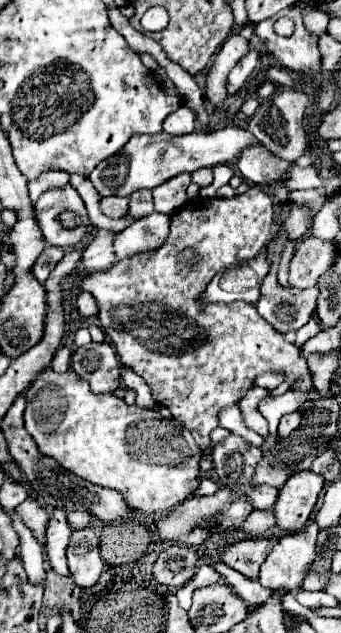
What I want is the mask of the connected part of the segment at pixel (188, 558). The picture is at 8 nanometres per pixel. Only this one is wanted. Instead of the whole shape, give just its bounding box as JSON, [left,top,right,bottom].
[153,544,199,588]

